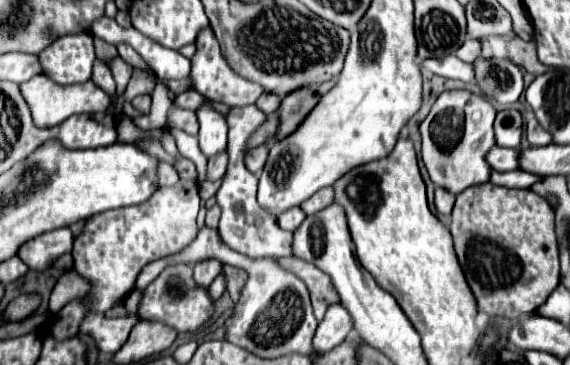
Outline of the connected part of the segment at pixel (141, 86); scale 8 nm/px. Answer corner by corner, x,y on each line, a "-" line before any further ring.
135,69
135,71
133,71
133,77
131,77
131,81
129,81
127,89
125,89
125,93
117,97
115,109
119,109
119,113
121,113
121,109
123,109
123,103
125,103
125,101
131,101
131,99
133,99
133,97
137,97
137,95
151,93
151,91
153,91
153,87
155,87
155,79
153,79
151,75
147,75
147,73
143,73
143,71
137,71
137,69

